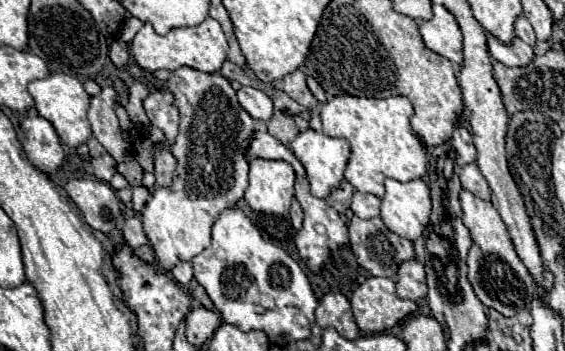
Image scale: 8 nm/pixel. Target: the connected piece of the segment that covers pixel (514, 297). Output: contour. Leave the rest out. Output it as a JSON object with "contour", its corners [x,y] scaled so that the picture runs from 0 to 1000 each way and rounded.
{"contour":[[[816,544],[816,595],[823,647],[837,675],[837,698],[827,726],[827,761],[830,761],[830,806],[841,823],[848,858],[858,875],[880,880],[894,903],[908,903],[919,886],[936,880],[950,812],[940,778],[929,766],[926,744],[915,732],[901,658],[880,595],[869,584],[869,573],[855,573],[830,544]]]}

